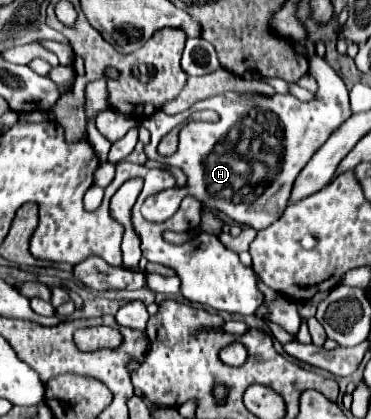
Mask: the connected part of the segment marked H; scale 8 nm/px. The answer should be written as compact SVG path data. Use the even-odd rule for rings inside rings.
M317 55L309 57L309 73L319 85L317 98L311 102L295 100L295 96L291 94L263 96L225 92L221 96L201 100L193 108L175 116L157 110L155 114L145 118L143 126L151 132L151 142L145 146L147 158L183 168L183 172L187 174L187 186L163 190L149 196L141 206L143 218L147 218L149 222L165 222L177 212L183 198L191 194L199 202L203 202L205 208L219 210L235 222L247 224L255 230L263 230L273 224L283 214L289 202L289 194L297 174L303 170L309 158L327 142L333 130L353 114L345 82L323 60L324 58ZM201 108L217 110L219 122L185 124L179 134L179 150L169 158L159 156L159 140L169 130L173 130L175 124L181 124L185 118L189 118L191 112ZM269 124L273 124L273 132L269 132Z

